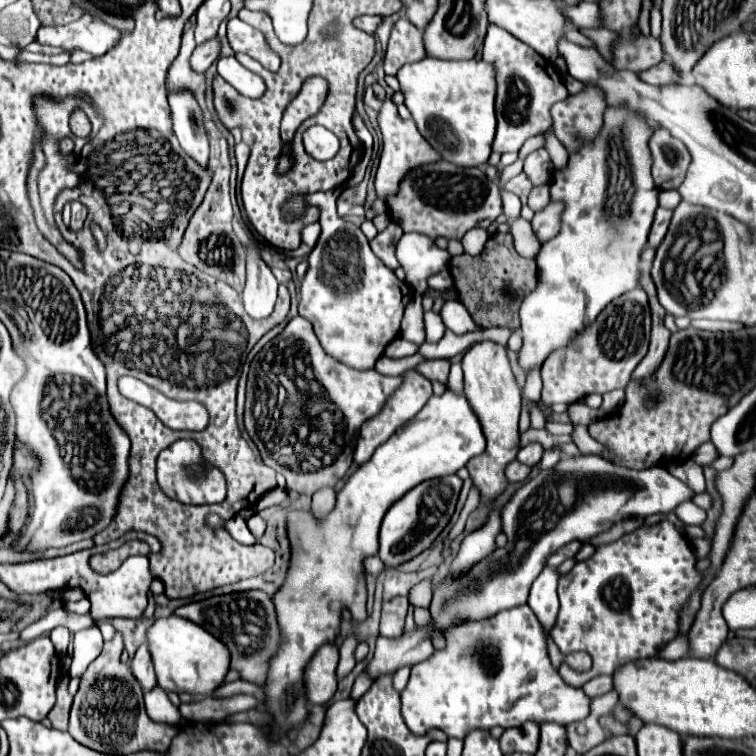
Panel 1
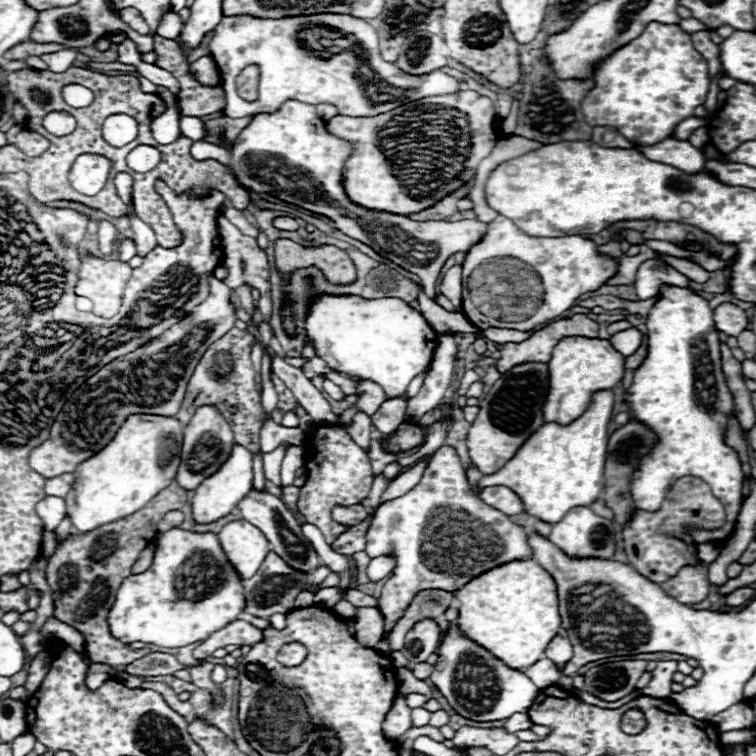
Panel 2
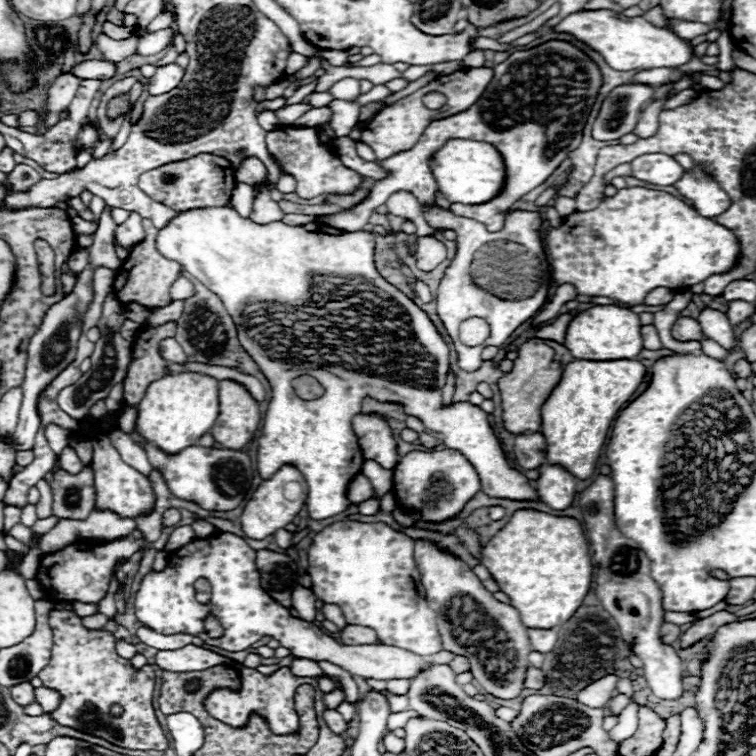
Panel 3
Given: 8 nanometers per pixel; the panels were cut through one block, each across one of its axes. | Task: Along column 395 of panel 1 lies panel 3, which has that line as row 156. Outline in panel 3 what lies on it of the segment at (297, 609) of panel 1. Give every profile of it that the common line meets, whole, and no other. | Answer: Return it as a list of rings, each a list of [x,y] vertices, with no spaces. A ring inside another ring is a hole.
[[[448,140],[430,164],[440,194],[452,204],[484,204],[498,196],[506,180],[506,166],[502,154],[488,142],[478,140]]]

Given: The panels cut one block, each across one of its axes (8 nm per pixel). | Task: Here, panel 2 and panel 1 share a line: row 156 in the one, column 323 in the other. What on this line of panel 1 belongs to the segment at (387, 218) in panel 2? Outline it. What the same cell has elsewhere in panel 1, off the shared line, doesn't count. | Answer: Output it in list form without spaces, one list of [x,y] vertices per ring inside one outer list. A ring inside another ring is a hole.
[[[342,188],[330,192],[314,192],[310,196],[318,198],[318,206],[322,208],[320,214],[322,234],[308,256],[310,268],[300,284],[298,312],[302,318],[312,322],[314,334],[318,336],[324,350],[328,350],[328,354],[356,370],[370,370],[374,368],[376,360],[384,354],[384,348],[400,334],[400,320],[406,304],[412,300],[412,290],[406,282],[400,282],[396,274],[388,270],[384,262],[380,262],[380,258],[370,250],[368,238],[362,234],[362,230],[336,214],[336,198],[340,192]]]

